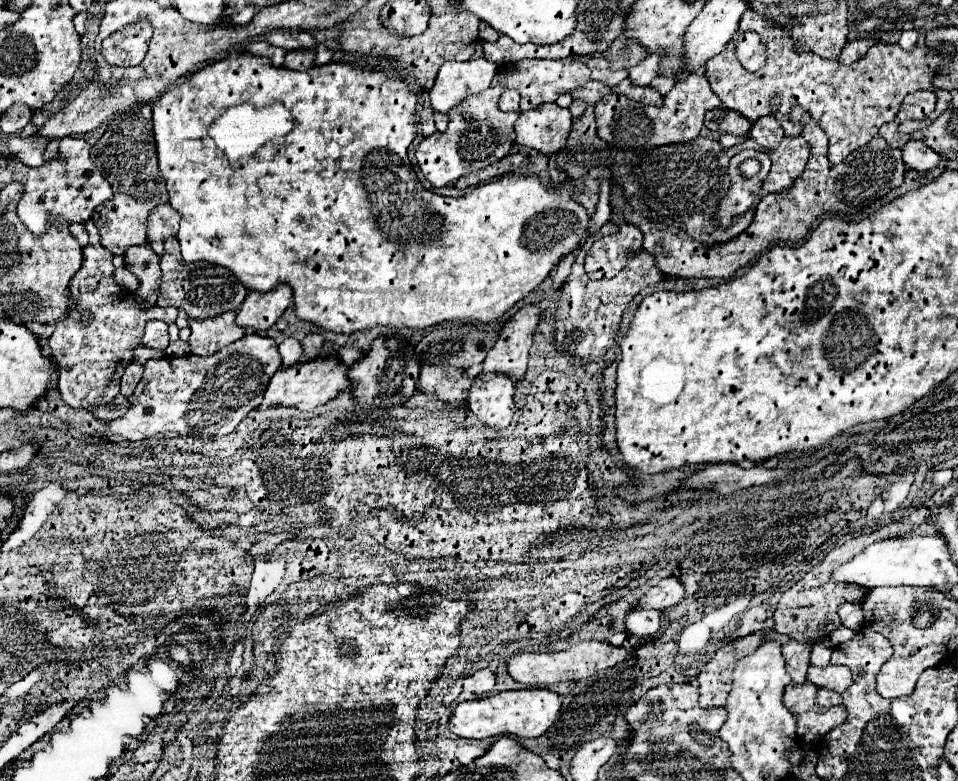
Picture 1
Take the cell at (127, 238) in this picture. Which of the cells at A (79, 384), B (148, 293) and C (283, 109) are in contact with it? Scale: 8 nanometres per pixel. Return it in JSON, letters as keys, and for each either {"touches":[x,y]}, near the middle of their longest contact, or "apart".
{"A":{"touches":[99,239]},"B":{"touches":[134,245]},"C":{"touches":[157,154]}}

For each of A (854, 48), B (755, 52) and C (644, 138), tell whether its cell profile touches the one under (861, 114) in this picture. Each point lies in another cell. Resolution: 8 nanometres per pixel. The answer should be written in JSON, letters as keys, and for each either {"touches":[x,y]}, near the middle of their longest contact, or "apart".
{"A":{"touches":[859,58]},"B":{"touches":[765,58]},"C":{"touches":[711,88]}}

